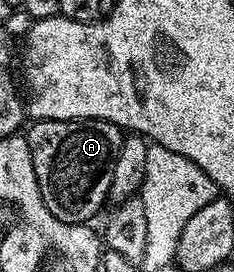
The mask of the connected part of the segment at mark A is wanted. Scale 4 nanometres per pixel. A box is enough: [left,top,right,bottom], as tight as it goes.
[25,118,125,223]

